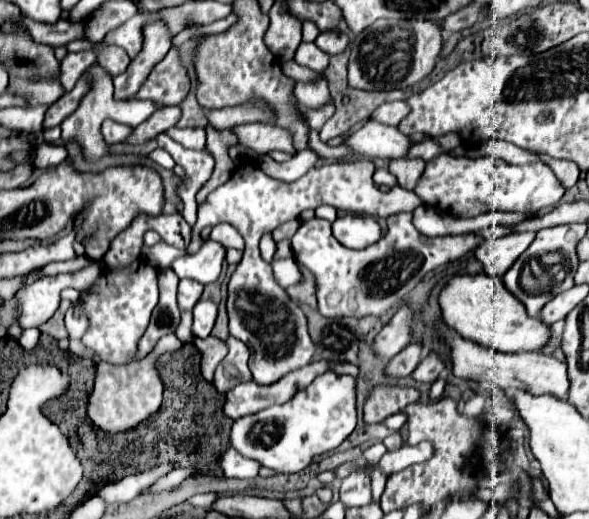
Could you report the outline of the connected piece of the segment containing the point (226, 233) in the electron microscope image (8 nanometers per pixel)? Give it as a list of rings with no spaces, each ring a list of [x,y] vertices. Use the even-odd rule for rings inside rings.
[[[219,223],[219,225],[215,225],[213,231],[211,231],[211,235],[209,235],[209,239],[223,243],[227,249],[233,247],[233,249],[243,251],[243,245],[245,245],[241,233],[239,233],[233,225],[229,225],[229,223]]]

